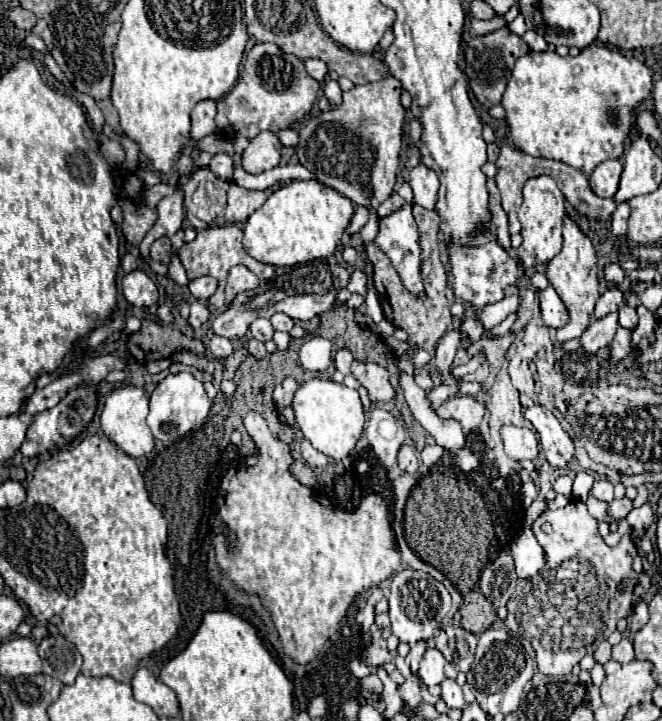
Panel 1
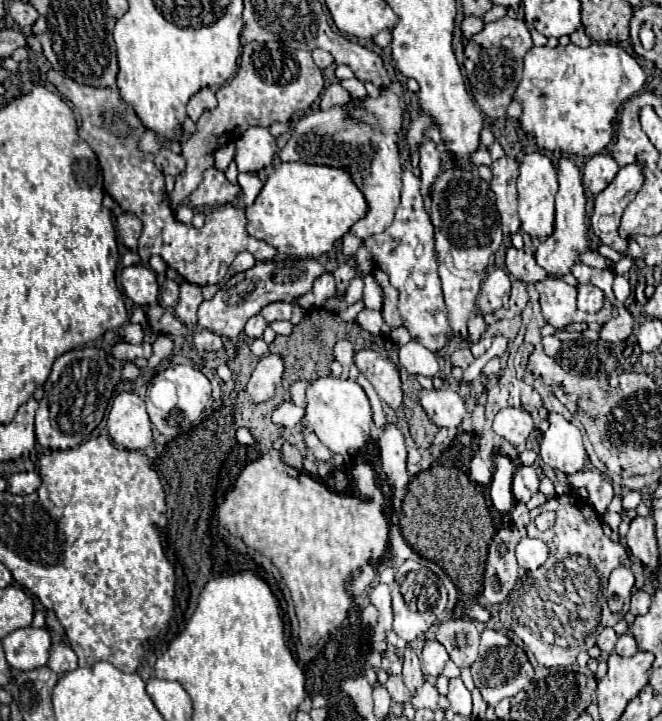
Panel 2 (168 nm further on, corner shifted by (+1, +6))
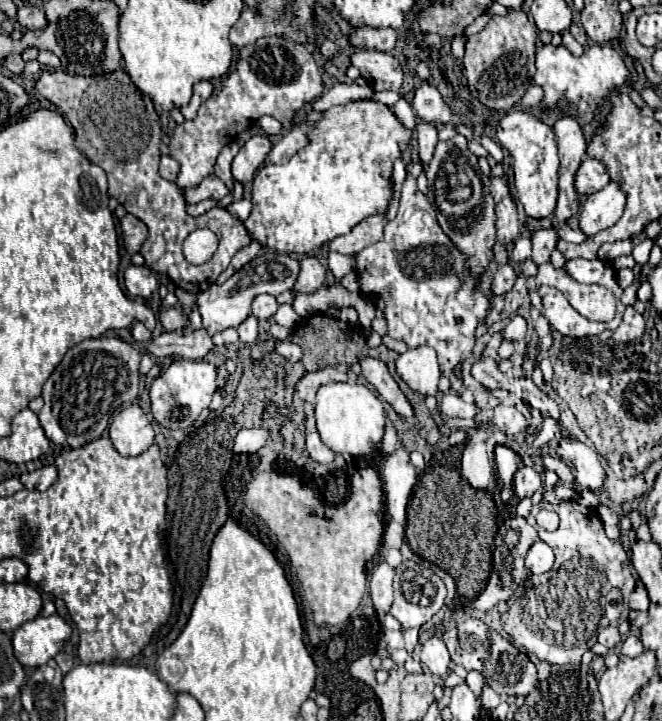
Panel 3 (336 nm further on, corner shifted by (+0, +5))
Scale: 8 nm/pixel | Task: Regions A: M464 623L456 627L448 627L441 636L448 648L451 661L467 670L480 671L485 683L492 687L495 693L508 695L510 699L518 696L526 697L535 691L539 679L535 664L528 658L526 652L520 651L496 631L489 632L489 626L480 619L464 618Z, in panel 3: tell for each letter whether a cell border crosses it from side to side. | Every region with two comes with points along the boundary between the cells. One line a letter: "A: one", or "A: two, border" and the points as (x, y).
A: two, border (489, 632), (490, 653), (483, 662), (482, 672)

